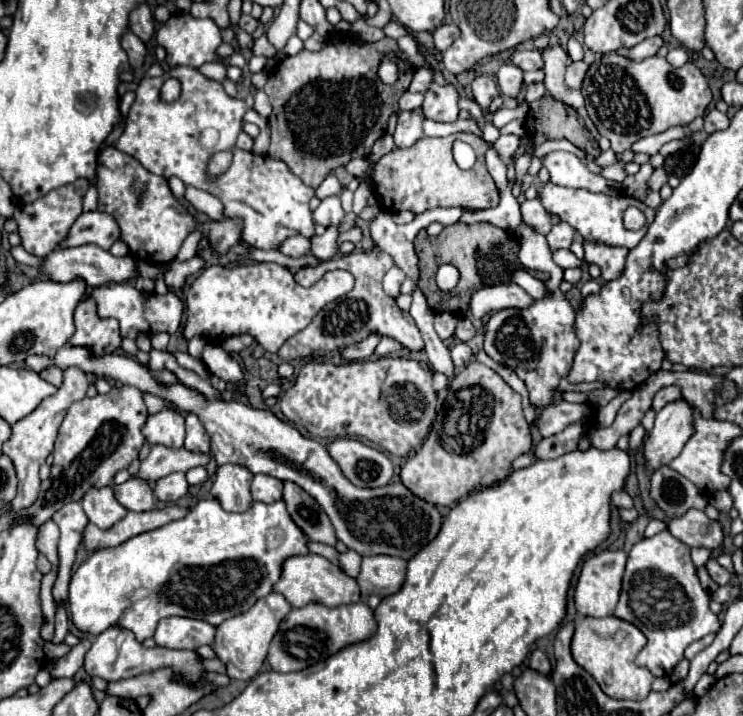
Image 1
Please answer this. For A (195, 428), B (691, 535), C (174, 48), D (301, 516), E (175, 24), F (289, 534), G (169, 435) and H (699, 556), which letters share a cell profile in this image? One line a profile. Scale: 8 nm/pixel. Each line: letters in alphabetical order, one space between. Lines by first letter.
A
B
C E
D
F
G
H

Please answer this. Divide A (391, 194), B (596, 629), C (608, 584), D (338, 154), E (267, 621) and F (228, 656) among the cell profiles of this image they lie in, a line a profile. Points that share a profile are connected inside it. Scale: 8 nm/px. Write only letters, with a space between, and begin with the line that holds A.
A
B
C
D
E F

